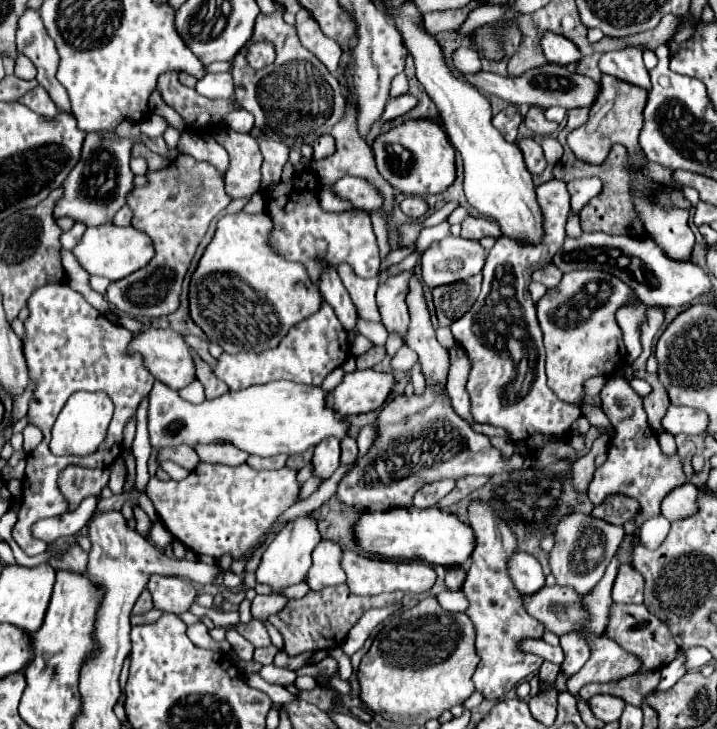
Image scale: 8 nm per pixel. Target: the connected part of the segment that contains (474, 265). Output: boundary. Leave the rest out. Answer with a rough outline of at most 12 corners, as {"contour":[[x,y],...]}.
{"contour":[[446,237],[422,255],[422,281],[450,285],[478,275],[486,249]]}

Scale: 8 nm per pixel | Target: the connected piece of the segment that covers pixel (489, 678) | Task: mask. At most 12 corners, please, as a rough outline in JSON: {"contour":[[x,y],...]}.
{"contour":[[470,503],[476,545],[462,585],[480,657],[472,681],[498,701],[540,669],[542,637],[506,573],[510,527]]}

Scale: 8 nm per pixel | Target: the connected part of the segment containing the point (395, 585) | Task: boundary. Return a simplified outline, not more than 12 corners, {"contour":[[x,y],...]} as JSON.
{"contour":[[342,553],[354,595],[426,593],[436,571],[424,561]]}

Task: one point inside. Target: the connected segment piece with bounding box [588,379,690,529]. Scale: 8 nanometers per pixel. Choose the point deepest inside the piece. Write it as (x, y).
(636, 467)

